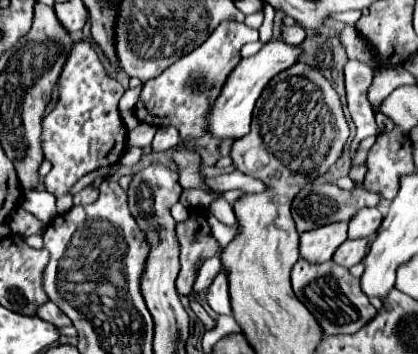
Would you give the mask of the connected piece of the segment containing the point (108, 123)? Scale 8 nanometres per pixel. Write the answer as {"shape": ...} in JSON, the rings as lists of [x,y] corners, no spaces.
{"shape":[[[86,41],[74,43],[58,87],[60,101],[42,123],[42,149],[44,157],[52,161],[52,171],[46,175],[44,187],[56,195],[56,207],[62,215],[72,207],[72,195],[68,191],[80,177],[98,167],[118,163],[126,147],[126,127],[118,113],[118,101],[124,95],[124,87],[106,75],[96,51]]]}

